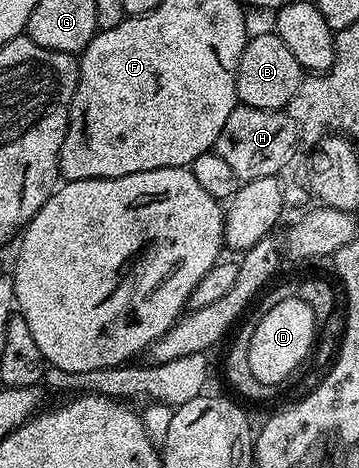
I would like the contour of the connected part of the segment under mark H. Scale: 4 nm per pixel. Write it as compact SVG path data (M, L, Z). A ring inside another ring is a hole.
M237 103L218 134L214 151L234 170L237 181L266 178L283 173L292 151L298 148L298 129L287 111Z

